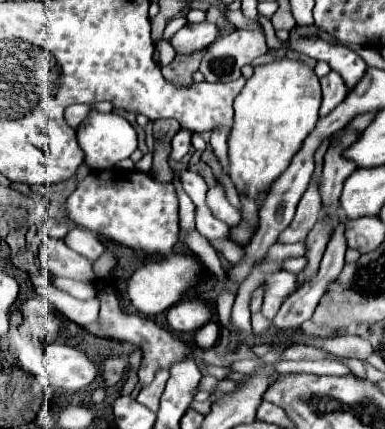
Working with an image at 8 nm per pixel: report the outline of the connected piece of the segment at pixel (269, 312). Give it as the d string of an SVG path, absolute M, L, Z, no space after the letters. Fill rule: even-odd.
M281 270L281 272L277 272L277 274L267 276L267 282L265 282L265 284L267 284L269 288L267 288L267 292L265 292L261 312L263 312L265 318L275 318L275 314L279 312L281 304L285 302L285 298L299 288L297 274L293 274L293 272L289 272L289 270Z

